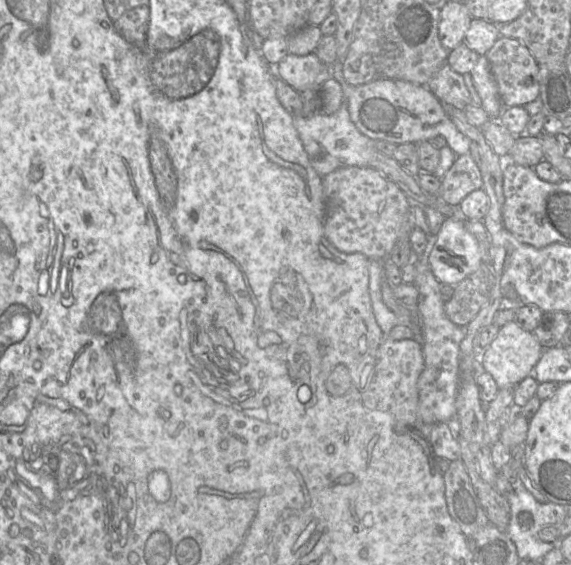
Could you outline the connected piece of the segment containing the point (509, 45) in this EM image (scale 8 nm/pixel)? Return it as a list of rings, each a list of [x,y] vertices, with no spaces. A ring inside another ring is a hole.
[[[500,36],[485,55],[505,108],[524,106],[539,97],[539,66],[524,44],[514,38]]]

